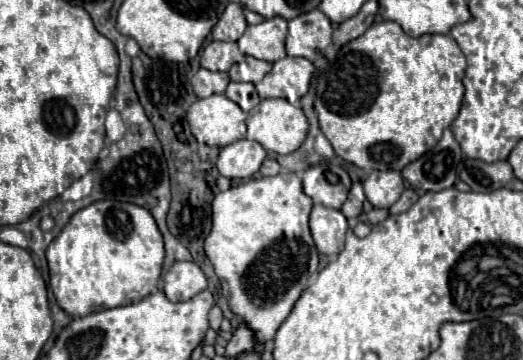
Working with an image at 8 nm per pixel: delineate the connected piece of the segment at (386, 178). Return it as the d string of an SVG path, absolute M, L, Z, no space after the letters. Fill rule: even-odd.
M372 170L364 180L364 194L374 208L390 208L404 190L404 178L396 170Z

